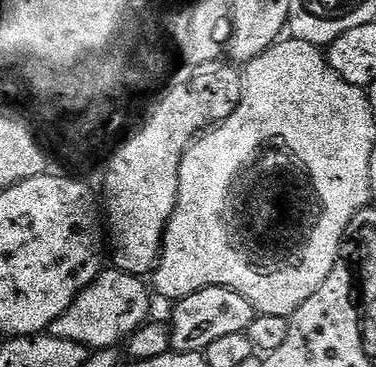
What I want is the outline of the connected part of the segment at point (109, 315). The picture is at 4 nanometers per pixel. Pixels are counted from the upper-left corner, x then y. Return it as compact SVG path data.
M115 270L101 271L93 284L76 295L66 314L54 321L50 329L51 335L70 338L70 342L78 342L89 350L123 345L149 319L151 299L153 297L150 295L149 285L141 277Z

